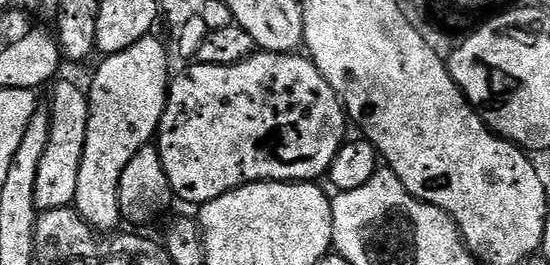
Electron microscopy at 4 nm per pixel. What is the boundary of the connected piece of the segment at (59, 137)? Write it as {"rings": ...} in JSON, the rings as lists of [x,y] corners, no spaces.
{"rings":[[[63,78],[51,85],[52,136],[48,139],[46,154],[38,162],[38,182],[34,182],[34,202],[40,212],[49,212],[75,205],[78,190],[78,170],[82,166],[82,154],[86,146],[88,125],[88,93],[83,87],[71,84]]]}

